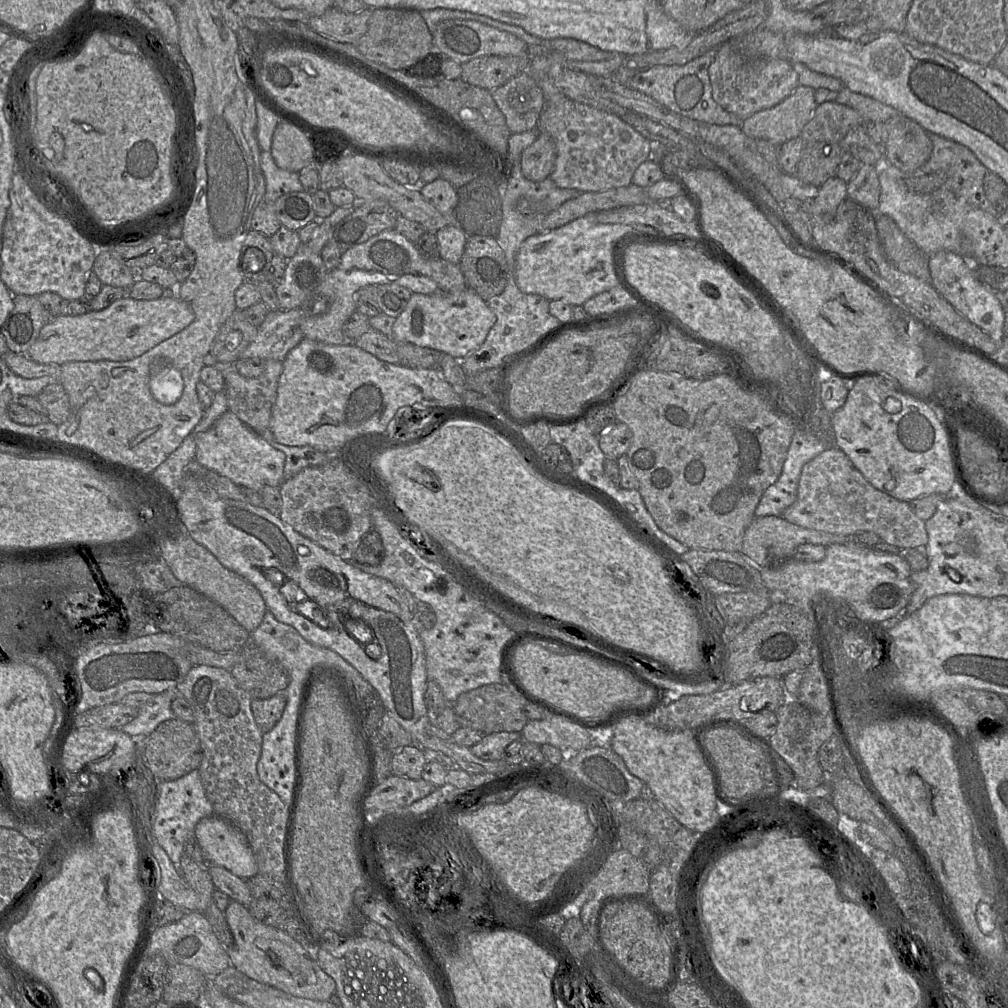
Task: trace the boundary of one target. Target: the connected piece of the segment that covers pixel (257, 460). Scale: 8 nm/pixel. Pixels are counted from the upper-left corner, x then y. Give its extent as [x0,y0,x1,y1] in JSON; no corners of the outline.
[195,411,285,491]

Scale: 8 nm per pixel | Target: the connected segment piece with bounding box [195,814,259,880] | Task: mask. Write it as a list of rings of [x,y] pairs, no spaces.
[[[215,814],[201,819],[195,836],[207,863],[222,866],[245,880],[259,873],[246,836],[226,819]]]

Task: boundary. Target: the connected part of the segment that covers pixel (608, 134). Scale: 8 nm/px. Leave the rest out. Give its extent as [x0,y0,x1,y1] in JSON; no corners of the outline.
[536,93,656,193]

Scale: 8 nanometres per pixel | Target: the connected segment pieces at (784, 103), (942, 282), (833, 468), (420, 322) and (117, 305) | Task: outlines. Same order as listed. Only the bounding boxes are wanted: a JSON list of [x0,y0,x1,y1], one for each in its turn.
[[742,85,818,145],[928,251,1006,349],[782,446,928,550],[392,287,496,359],[26,296,194,364]]

